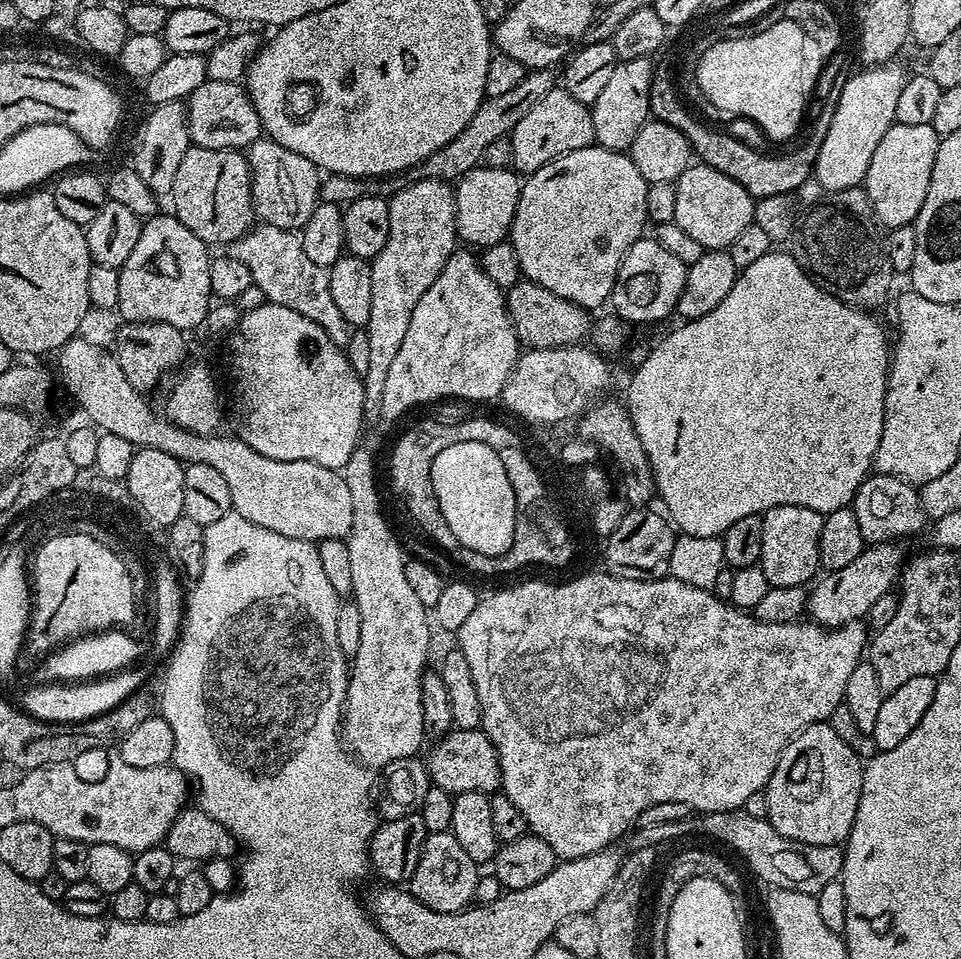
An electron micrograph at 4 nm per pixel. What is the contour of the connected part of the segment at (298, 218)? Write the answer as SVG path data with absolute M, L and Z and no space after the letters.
M261 136L246 150L251 170L253 213L261 222L279 229L299 231L310 220L320 202L322 178L316 164L269 139Z

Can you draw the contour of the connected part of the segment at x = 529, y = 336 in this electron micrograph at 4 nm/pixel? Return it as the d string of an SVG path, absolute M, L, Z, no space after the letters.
M520 278L516 285L507 289L506 303L508 317L516 331L521 345L530 348L571 348L579 345L580 340L589 335L589 309L578 306L566 298L558 298L554 290L546 290L546 286L538 286L538 282Z

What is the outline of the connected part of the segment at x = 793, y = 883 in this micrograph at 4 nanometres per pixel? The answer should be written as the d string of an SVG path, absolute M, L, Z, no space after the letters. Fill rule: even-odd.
M743 808L726 810L725 812L705 812L702 819L699 815L689 815L686 820L662 822L661 824L643 824L631 833L633 849L655 848L660 844L668 844L671 840L680 840L691 832L704 832L712 840L733 848L744 859L744 864L769 889L785 888L802 894L819 897L832 883L841 879L844 870L844 849L841 845L810 846L799 844L774 830L771 822L762 818L753 818ZM700 820L704 820L704 824ZM636 832L636 833L635 833Z

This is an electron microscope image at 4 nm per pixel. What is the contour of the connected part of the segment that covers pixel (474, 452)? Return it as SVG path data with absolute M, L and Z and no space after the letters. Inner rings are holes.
M478 441L455 442L439 451L430 470L434 494L451 533L478 554L501 552L512 524L512 488L506 486L498 452Z

